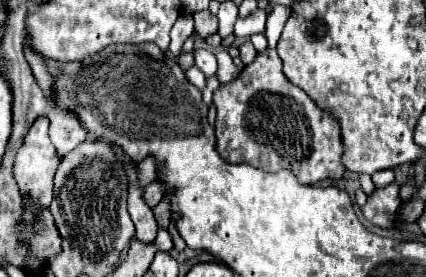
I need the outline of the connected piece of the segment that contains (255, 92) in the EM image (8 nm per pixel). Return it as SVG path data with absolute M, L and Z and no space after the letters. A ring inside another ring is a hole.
M268 49L256 55L256 59L246 65L240 75L220 85L214 91L214 105L218 111L216 117L216 149L222 159L228 163L248 163L262 171L274 173L280 169L290 169L302 185L312 185L322 179L340 179L346 173L342 163L344 157L344 141L340 123L328 111L318 107L310 97L296 85L292 85L282 73L282 59L276 51Z

